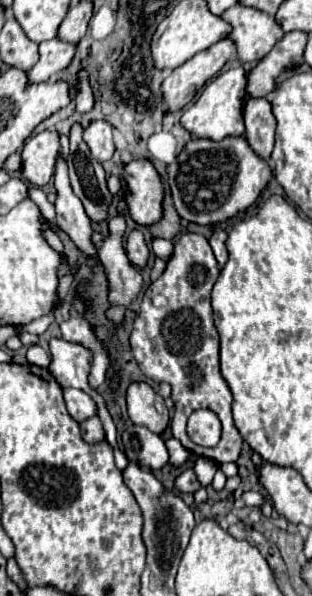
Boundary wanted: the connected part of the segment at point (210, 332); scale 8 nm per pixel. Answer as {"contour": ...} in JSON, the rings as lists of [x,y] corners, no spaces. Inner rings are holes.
{"contour":[[[191,232],[179,236],[165,272],[145,290],[141,312],[131,332],[131,348],[145,376],[155,382],[167,382],[173,388],[171,398],[175,402],[175,414],[171,418],[171,434],[189,452],[207,456],[221,464],[237,460],[243,438],[231,420],[231,390],[219,372],[219,334],[213,326],[213,312],[209,302],[217,276],[219,264],[207,238]],[[157,294],[167,298],[167,304],[161,308],[153,304],[153,296]],[[201,408],[215,412],[219,420],[223,420],[223,436],[213,448],[199,446],[187,436],[187,418],[191,412]]]}

